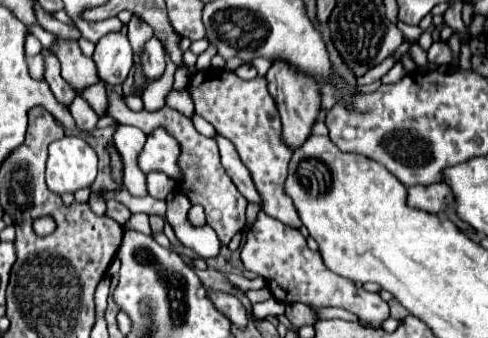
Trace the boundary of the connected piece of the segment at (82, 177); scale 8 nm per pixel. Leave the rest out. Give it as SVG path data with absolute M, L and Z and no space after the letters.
M66 135L50 143L46 185L52 193L76 193L94 183L98 169L96 151L78 135Z

